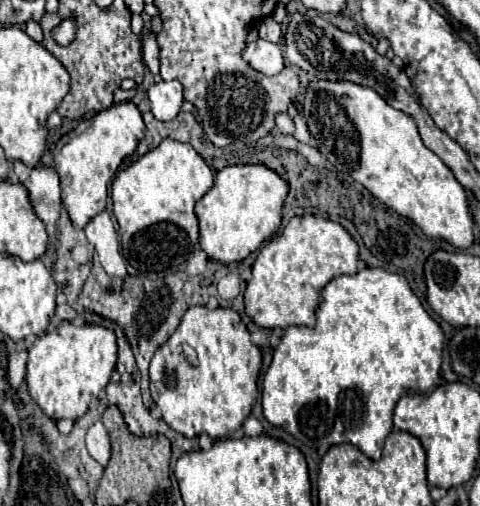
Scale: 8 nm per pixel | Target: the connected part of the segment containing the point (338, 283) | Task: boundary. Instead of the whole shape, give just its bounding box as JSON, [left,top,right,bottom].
[263,268,445,460]

